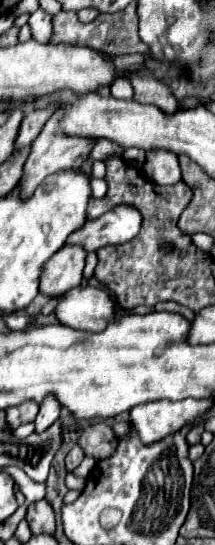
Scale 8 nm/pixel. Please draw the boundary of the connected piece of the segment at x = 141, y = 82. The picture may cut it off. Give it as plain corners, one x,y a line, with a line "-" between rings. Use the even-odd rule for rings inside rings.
144,70
140,76
134,76
132,86
136,102
156,104
156,108
164,108
164,112
174,112
178,108
178,100
174,98
172,90
148,70

